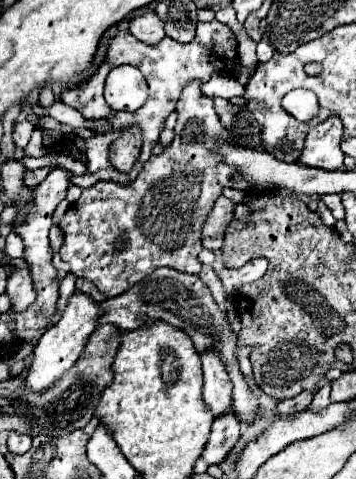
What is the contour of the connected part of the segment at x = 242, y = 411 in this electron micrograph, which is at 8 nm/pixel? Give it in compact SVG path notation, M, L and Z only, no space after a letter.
M159 268L151 272L147 278L143 278L141 282L137 282L135 286L131 286L125 294L103 302L103 308L109 312L109 314L103 314L103 324L109 322L119 326L121 330L137 330L153 322L167 322L173 328L187 332L199 354L211 348L217 350L233 382L233 406L235 406L233 414L245 424L251 424L259 416L259 400L249 390L249 384L239 370L239 360L235 354L237 336L229 324L227 314L217 306L209 288L199 280L199 276L179 274L179 270L171 270L171 268Z

